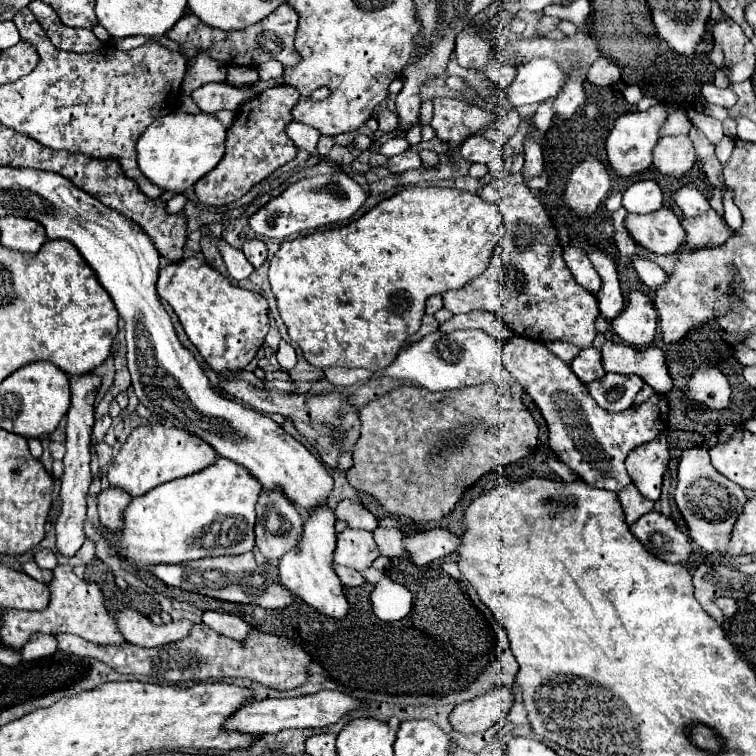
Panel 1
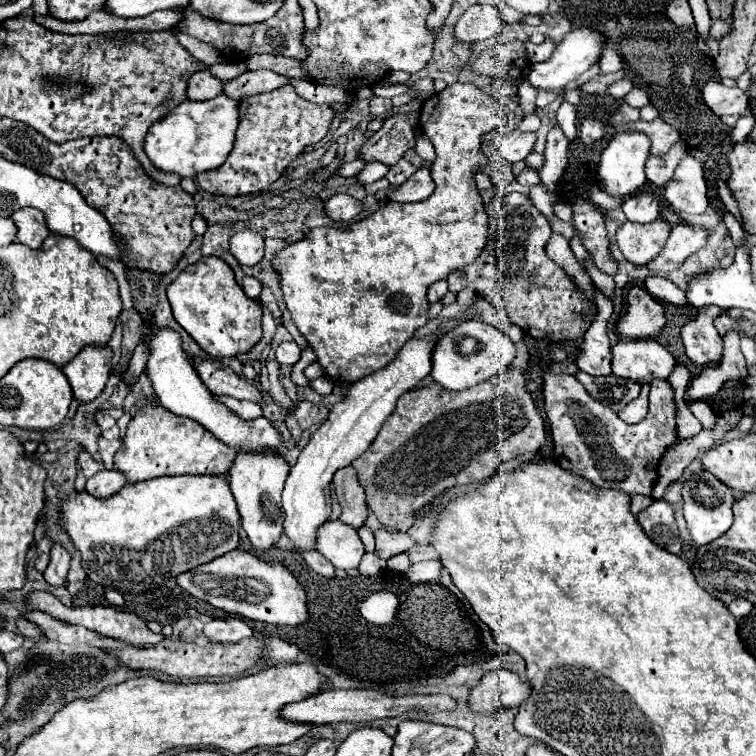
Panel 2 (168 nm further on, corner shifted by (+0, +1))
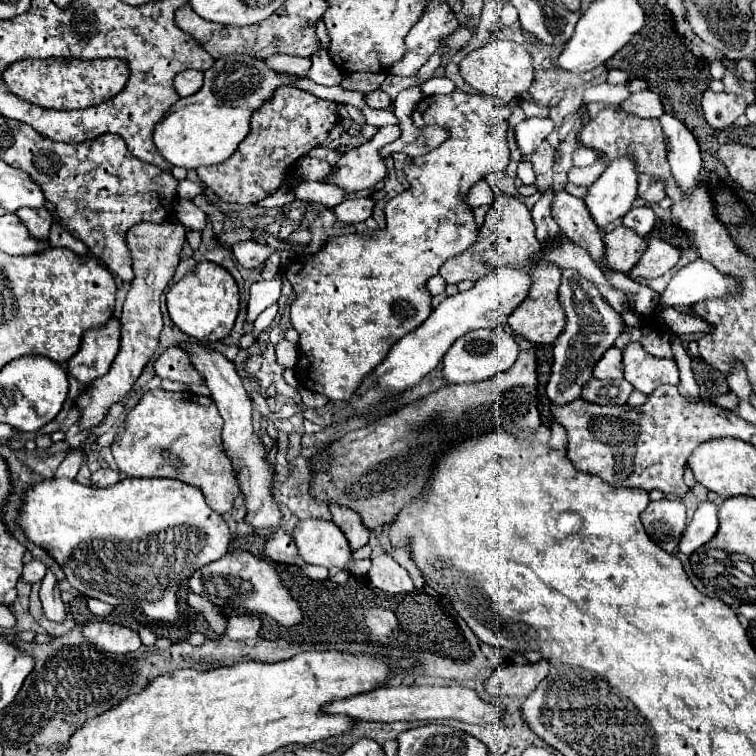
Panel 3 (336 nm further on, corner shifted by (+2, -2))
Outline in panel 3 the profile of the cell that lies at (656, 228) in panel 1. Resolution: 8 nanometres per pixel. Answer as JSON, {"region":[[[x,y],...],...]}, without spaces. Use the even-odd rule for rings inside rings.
{"region":[[[618,226],[612,232],[604,232],[604,256],[600,260],[602,268],[614,272],[630,272],[646,250],[646,240],[632,230]]]}

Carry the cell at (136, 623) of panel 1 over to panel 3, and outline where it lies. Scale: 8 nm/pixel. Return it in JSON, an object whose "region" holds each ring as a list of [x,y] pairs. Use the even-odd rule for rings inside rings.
{"region":[[[88,622],[82,624],[86,640],[94,642],[94,646],[106,650],[106,652],[116,652],[116,654],[126,654],[126,652],[136,652],[142,642],[138,632],[124,628],[120,624],[108,624],[108,622]]]}

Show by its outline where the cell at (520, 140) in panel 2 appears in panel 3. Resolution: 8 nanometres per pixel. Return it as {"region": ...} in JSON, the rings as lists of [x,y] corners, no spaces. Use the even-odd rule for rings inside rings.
{"region":[[[534,116],[534,118],[522,120],[516,126],[516,142],[518,142],[518,148],[520,148],[522,156],[532,154],[548,138],[548,134],[554,128],[556,128],[556,124],[550,118]]]}

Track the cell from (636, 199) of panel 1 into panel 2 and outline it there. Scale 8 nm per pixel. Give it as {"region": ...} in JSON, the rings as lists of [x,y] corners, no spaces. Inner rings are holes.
{"region":[[[636,193],[624,201],[622,211],[628,221],[650,223],[660,213],[660,201],[656,199],[654,193]]]}

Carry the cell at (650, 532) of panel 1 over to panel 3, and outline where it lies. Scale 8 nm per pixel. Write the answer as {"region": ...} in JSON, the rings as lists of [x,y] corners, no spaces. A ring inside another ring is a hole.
{"region":[[[662,498],[658,502],[650,502],[642,512],[642,524],[646,534],[666,552],[674,554],[682,530],[686,528],[686,508],[680,500]]]}

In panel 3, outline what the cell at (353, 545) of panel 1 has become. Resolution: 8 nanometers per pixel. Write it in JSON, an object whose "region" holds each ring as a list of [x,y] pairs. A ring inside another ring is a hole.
{"region":[[[316,518],[300,520],[292,530],[292,538],[298,546],[298,554],[308,564],[324,568],[346,568],[348,560],[352,558],[346,536],[342,534],[342,530],[338,530],[334,522]]]}

